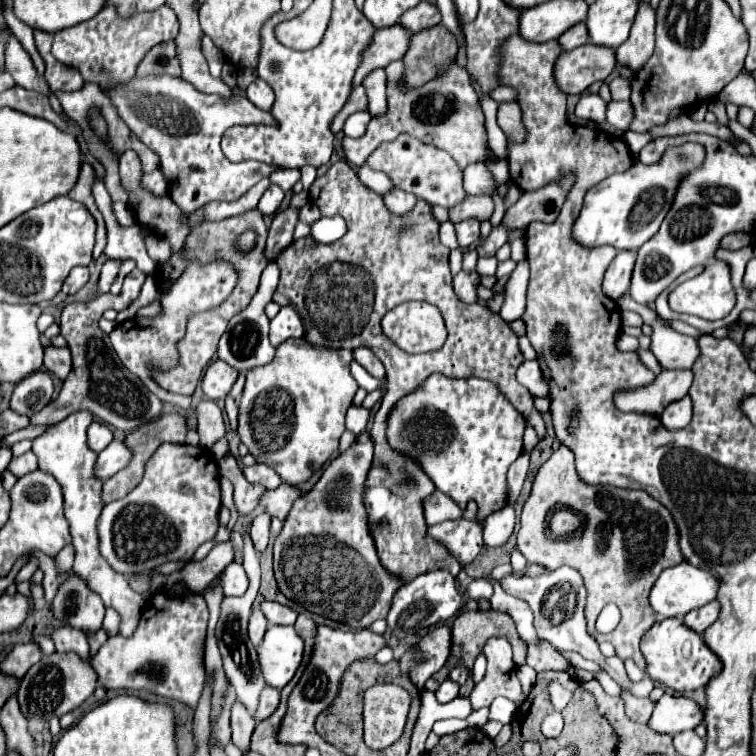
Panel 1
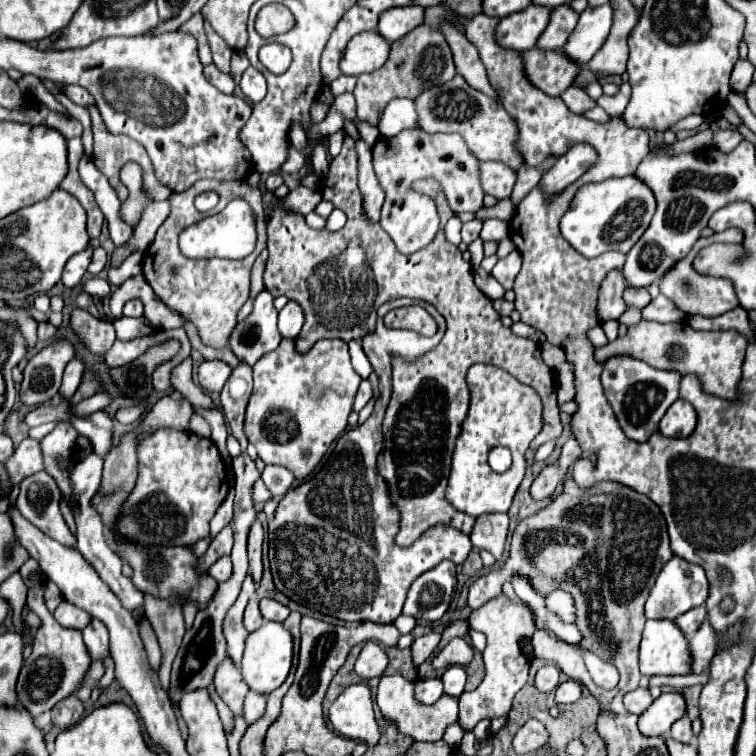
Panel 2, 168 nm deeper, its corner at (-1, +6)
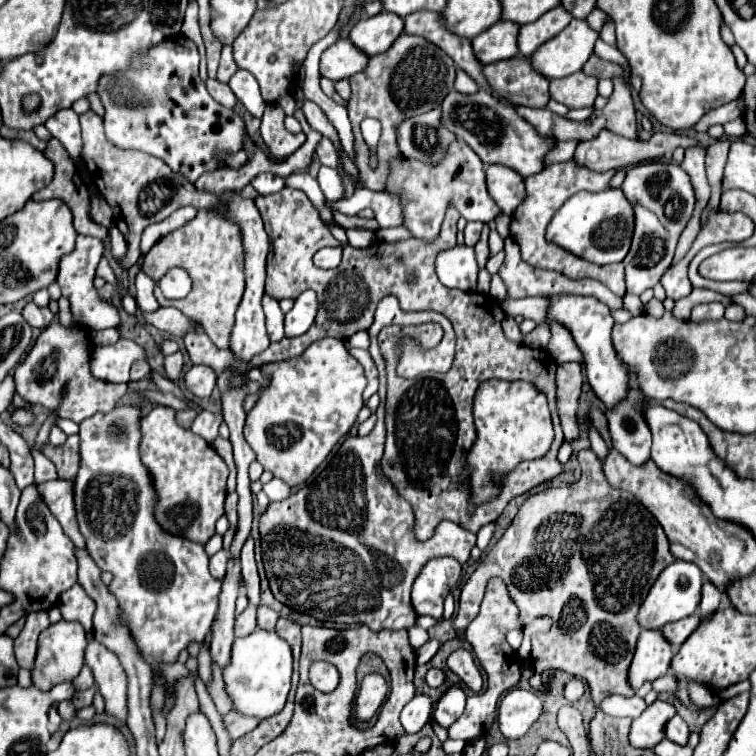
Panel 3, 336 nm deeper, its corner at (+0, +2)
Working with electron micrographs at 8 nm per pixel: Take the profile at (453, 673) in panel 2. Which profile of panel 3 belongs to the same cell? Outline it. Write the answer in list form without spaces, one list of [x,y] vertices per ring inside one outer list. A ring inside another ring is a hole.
[[[450,687],[442,699],[438,701],[436,709],[434,709],[434,721],[448,729],[464,711],[464,705],[466,705],[466,695],[460,687]]]

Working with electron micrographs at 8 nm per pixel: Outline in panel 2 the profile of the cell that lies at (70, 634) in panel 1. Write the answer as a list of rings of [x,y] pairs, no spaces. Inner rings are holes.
[[[63,601],[57,609],[55,609],[55,613],[53,613],[53,617],[57,619],[57,623],[59,625],[63,625],[63,627],[67,627],[67,629],[83,629],[87,623],[89,623],[89,613],[85,613],[83,609],[77,609],[75,605],[71,605],[71,603],[67,603],[67,601]]]

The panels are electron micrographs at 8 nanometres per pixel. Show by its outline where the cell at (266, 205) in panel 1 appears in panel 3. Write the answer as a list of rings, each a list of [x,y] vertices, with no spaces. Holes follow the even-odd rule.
[[[260,173],[252,179],[250,183],[260,195],[270,195],[270,193],[276,193],[284,187],[284,179],[278,177],[278,175],[272,175],[272,173]]]

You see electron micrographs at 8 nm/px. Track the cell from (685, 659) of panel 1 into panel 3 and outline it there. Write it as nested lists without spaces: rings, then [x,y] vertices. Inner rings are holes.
[[[642,631],[636,643],[636,653],[628,667],[628,683],[638,691],[646,681],[654,681],[670,667],[672,647],[660,631]]]

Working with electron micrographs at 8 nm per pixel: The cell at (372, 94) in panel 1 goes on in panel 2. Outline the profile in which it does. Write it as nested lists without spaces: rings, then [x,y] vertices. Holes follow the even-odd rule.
[[[403,99],[389,101],[387,107],[381,111],[377,127],[379,127],[379,131],[381,131],[383,137],[393,137],[401,129],[417,127],[417,115],[415,115],[413,101],[409,101],[409,99],[407,99],[407,103]]]

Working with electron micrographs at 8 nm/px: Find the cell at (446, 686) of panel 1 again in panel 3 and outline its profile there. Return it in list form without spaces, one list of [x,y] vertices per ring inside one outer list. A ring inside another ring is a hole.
[[[416,695],[400,713],[400,723],[406,733],[418,733],[432,713],[432,701],[426,695]]]

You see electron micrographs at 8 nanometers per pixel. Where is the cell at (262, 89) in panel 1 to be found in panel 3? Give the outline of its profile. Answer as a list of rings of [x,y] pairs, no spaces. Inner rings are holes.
[[[240,69],[240,71],[236,71],[236,73],[230,77],[228,85],[230,85],[230,89],[234,91],[234,95],[244,103],[244,107],[246,107],[254,117],[262,117],[266,103],[264,103],[262,95],[260,95],[260,89],[258,89],[256,79],[252,77],[252,73]]]

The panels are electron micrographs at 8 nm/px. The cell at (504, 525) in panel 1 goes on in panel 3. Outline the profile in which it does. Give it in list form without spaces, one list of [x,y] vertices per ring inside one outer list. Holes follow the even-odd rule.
[[[490,523],[490,525],[484,525],[480,531],[478,531],[478,549],[486,549],[488,547],[488,543],[490,543],[490,539],[492,539],[492,535],[494,535],[494,523]]]

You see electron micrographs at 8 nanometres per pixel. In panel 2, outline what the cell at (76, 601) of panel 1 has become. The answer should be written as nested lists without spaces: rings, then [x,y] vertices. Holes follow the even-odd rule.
[[[91,617],[91,623],[83,629],[83,639],[89,649],[91,659],[103,659],[107,655],[109,647],[109,633],[101,621]]]

